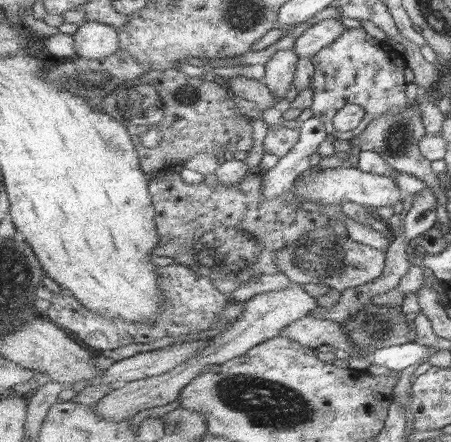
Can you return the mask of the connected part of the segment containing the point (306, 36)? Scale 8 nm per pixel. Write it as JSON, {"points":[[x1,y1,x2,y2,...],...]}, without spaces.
{"points":[[337,18,323,20,299,35,293,42,293,49,297,51,299,58,313,58,321,49,337,42,345,30,348,30,347,26]]}

